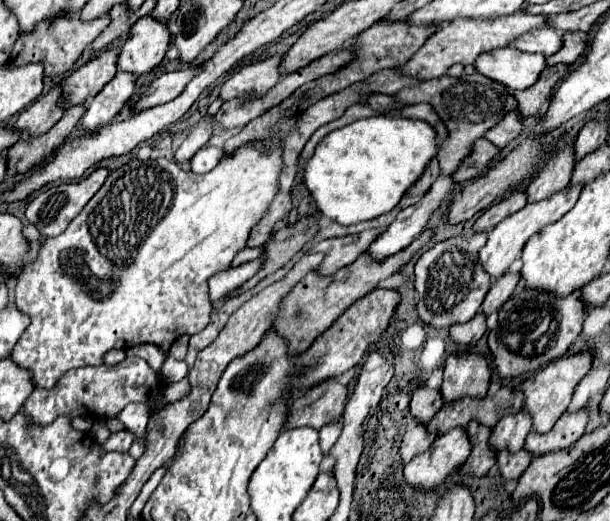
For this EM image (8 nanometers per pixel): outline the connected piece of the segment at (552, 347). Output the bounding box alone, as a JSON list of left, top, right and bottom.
[488,285,588,377]

